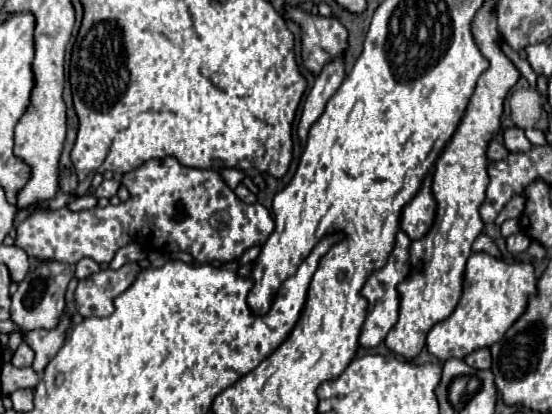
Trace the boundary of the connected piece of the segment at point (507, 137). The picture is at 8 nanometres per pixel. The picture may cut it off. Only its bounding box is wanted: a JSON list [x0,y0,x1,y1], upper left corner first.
[504,127,534,153]

